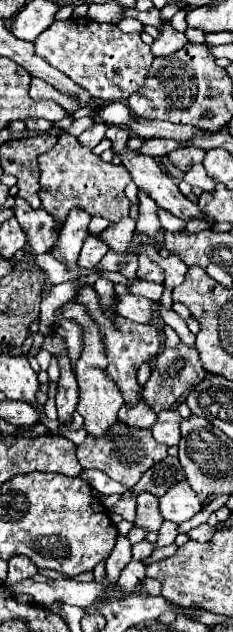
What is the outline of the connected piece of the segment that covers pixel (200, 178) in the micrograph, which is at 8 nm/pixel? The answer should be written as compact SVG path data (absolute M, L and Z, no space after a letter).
M201 163L197 167L191 167L189 173L185 173L183 181L187 181L191 187L201 187L203 191L209 191L209 193L215 191L215 181L207 175L207 171Z

